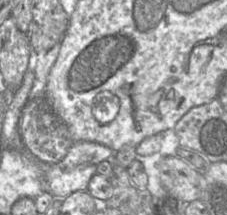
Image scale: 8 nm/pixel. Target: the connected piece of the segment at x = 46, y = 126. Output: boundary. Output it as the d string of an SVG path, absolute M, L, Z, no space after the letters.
M45 97L28 100L21 111L18 127L26 150L48 164L62 161L74 144L68 127L54 113Z

